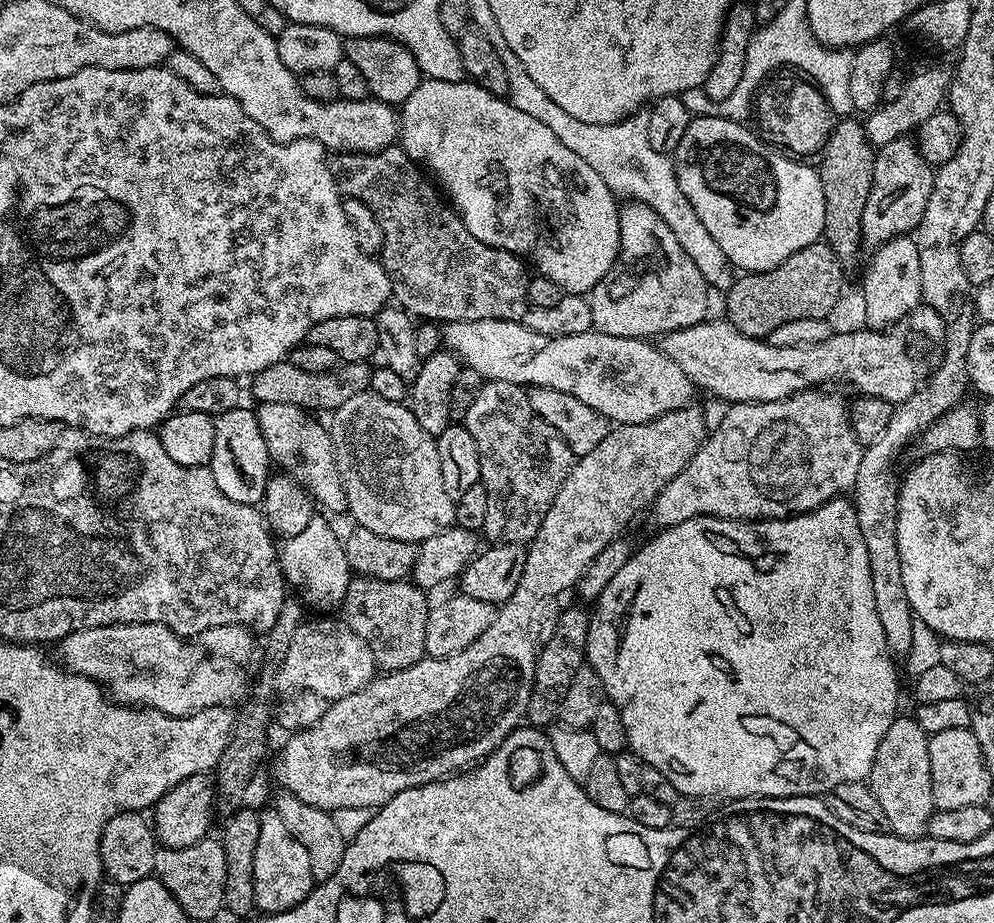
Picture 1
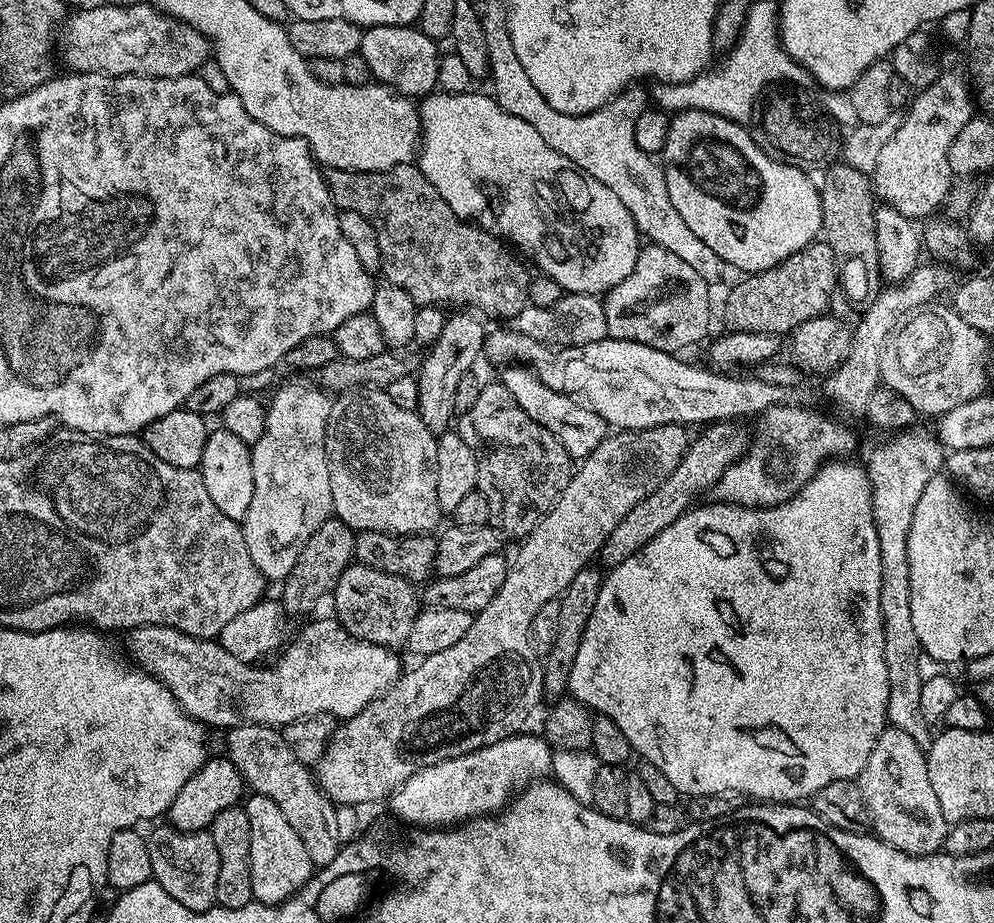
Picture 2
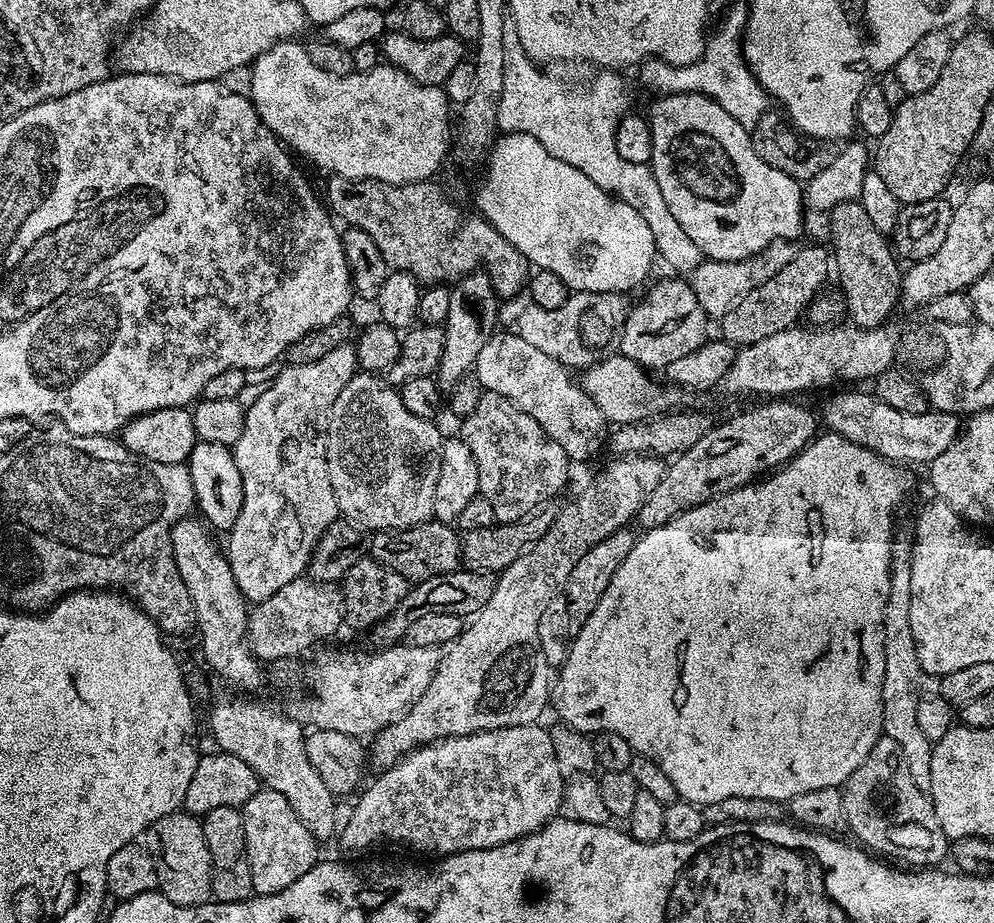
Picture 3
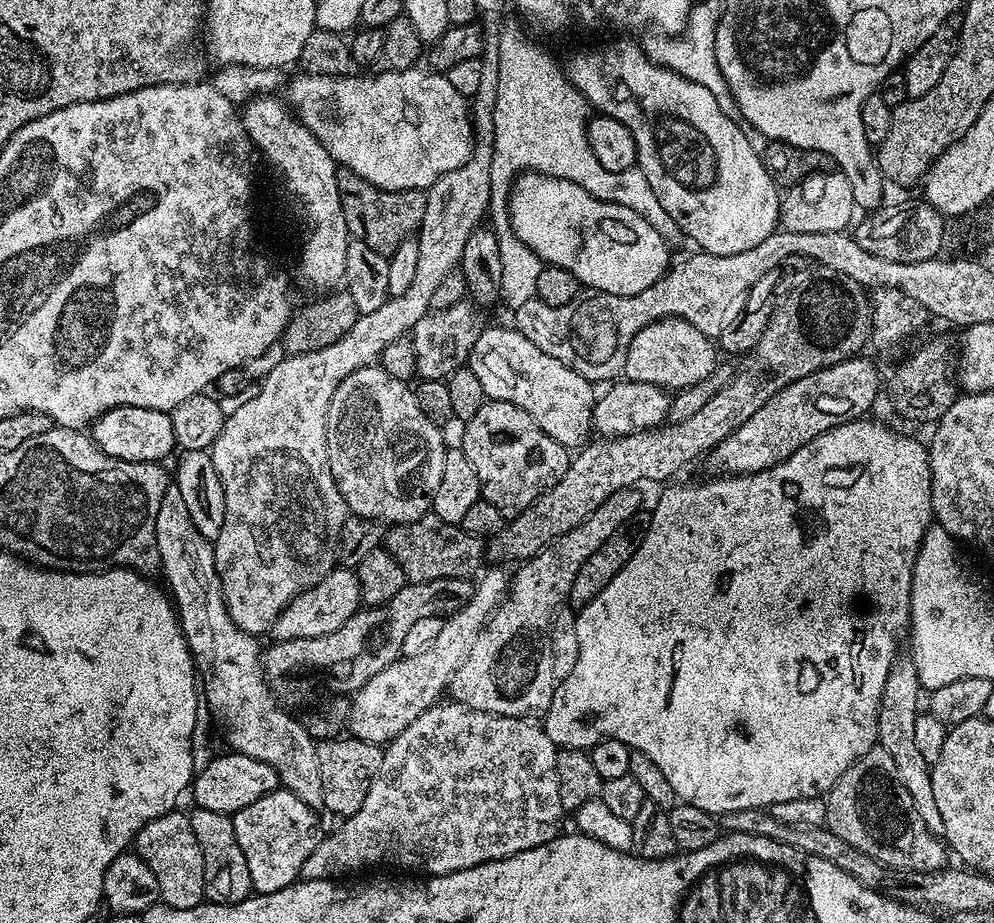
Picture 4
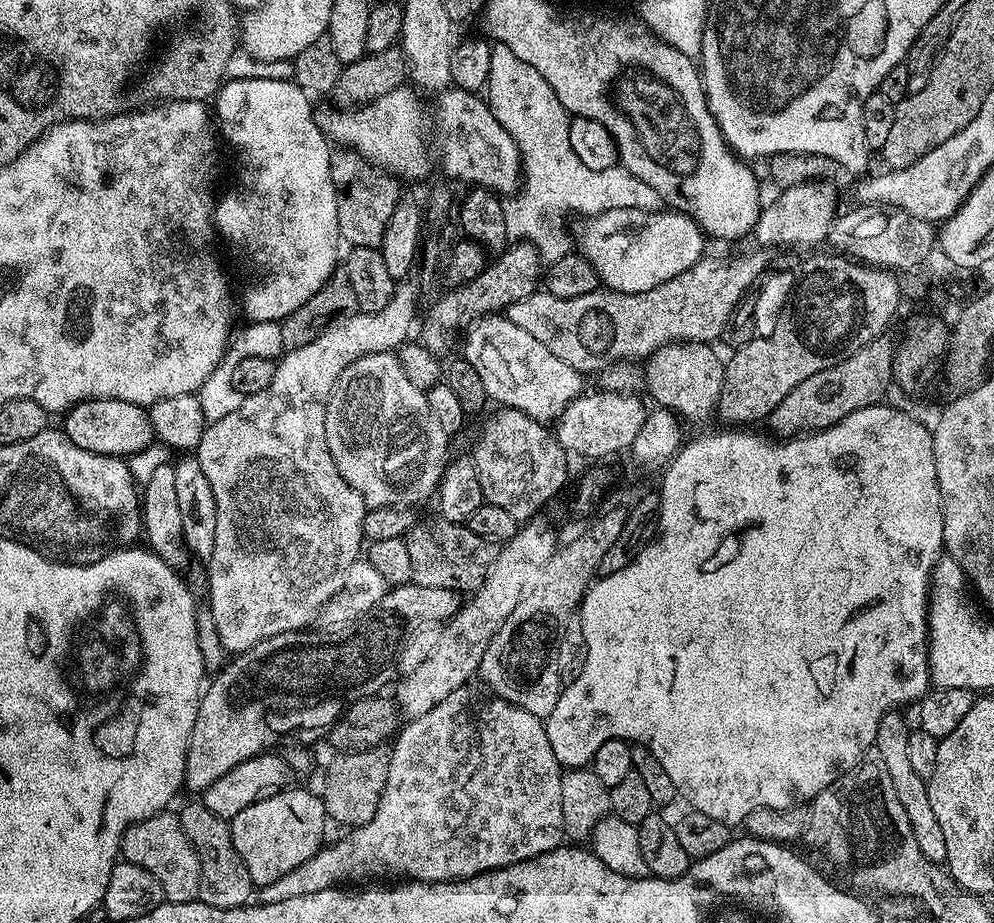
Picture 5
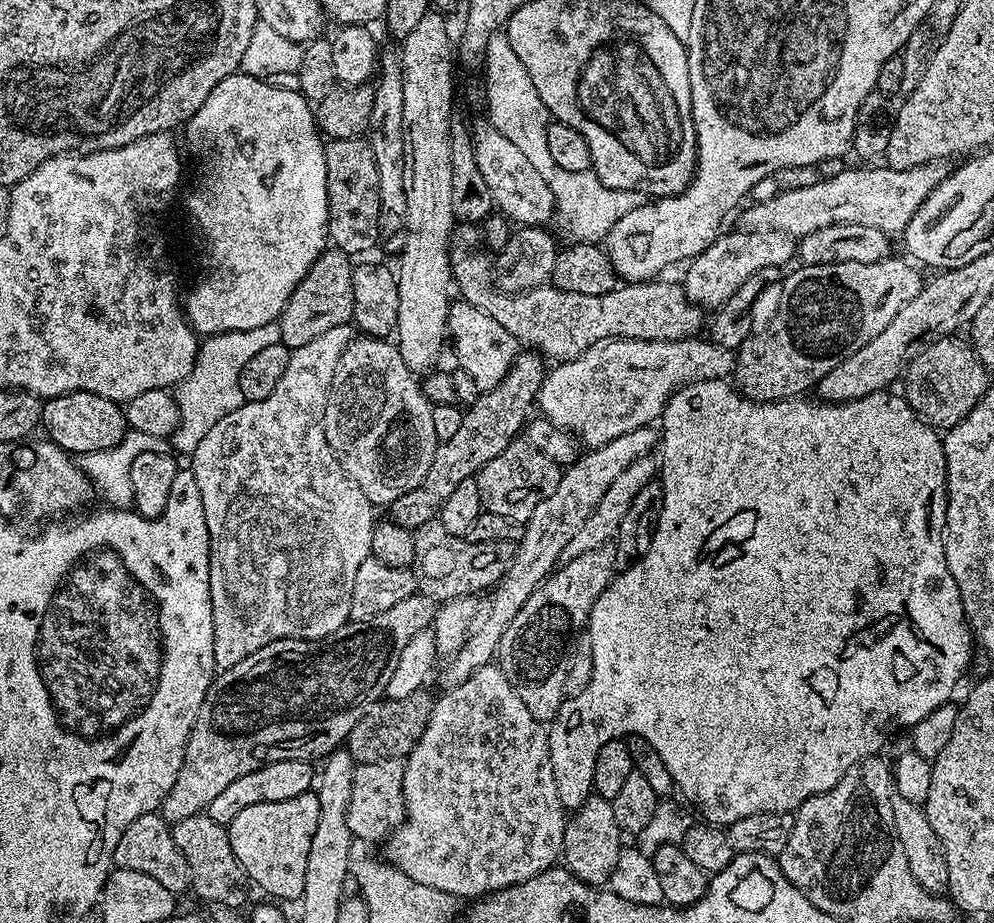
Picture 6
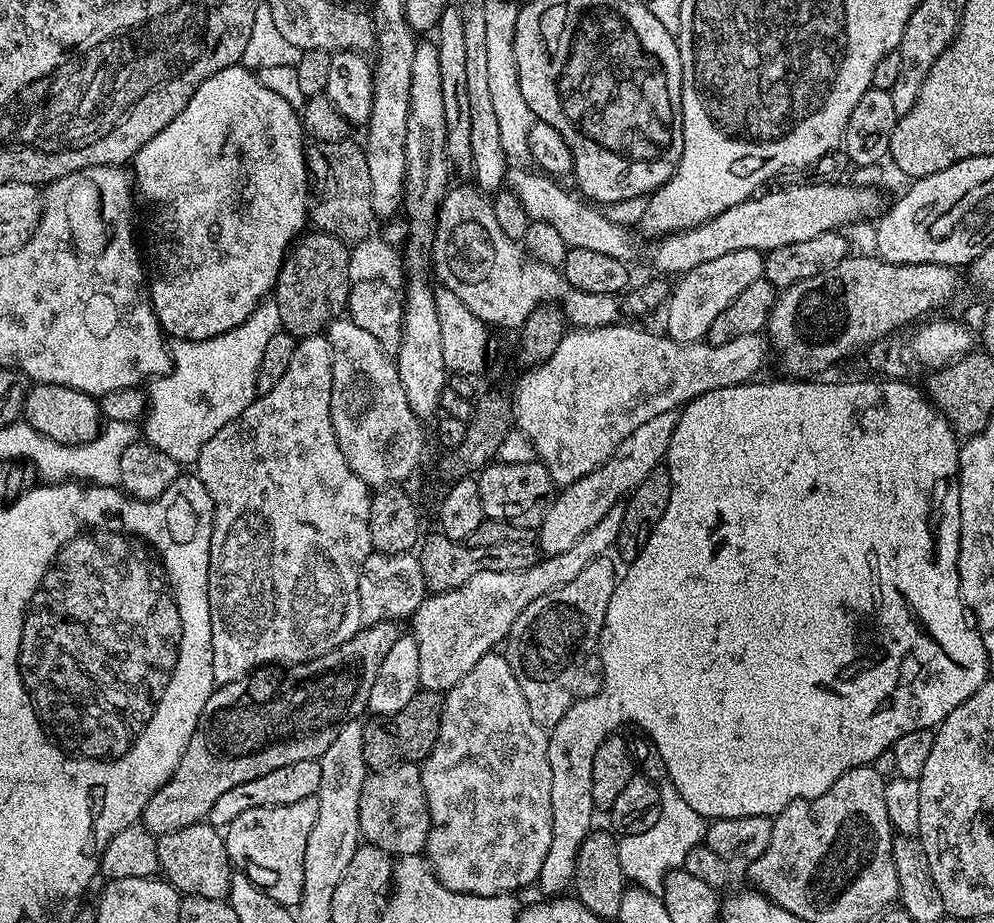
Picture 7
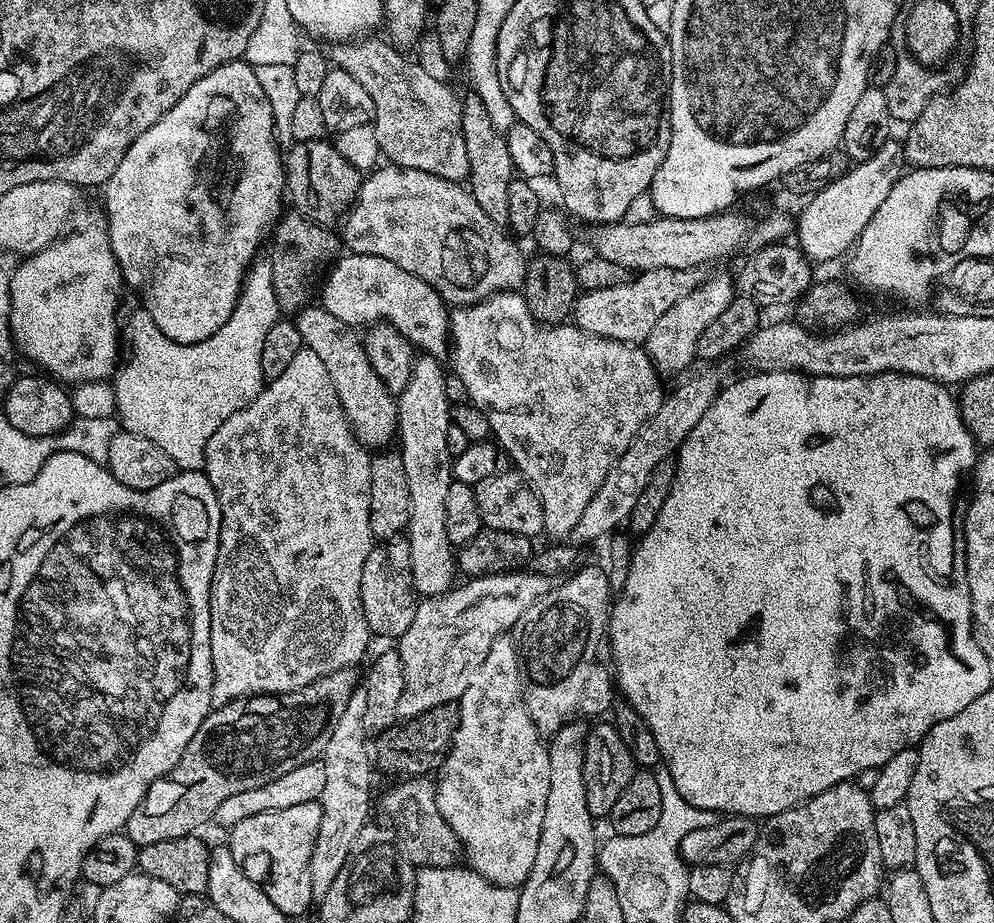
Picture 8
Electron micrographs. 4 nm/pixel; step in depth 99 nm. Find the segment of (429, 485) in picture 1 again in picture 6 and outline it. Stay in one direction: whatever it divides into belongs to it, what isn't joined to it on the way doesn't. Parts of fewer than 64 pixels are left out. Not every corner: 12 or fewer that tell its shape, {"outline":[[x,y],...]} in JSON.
{"outline":[[395,343],[338,358],[324,429],[374,506],[426,478],[432,405]]}

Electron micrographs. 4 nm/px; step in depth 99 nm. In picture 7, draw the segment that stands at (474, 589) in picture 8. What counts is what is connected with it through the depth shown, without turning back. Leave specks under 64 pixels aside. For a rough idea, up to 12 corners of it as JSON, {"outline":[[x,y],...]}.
{"outline":[[615,504],[570,550],[483,571],[410,617],[421,689],[447,694],[518,614],[615,549]]}

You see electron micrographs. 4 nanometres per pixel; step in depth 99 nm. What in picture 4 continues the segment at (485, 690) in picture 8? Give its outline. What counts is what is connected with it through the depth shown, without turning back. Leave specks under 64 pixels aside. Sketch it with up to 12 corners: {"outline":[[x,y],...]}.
{"outline":[[437,702],[305,880],[445,876],[561,835],[539,723]]}

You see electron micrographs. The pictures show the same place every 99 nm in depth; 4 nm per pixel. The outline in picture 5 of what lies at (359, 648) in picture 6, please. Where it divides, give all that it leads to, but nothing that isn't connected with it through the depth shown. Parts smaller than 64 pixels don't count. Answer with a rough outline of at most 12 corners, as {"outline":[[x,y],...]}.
{"outline":[[389,587],[341,628],[274,634],[200,697],[184,771],[202,794],[272,732],[328,730],[397,679],[448,588]]}

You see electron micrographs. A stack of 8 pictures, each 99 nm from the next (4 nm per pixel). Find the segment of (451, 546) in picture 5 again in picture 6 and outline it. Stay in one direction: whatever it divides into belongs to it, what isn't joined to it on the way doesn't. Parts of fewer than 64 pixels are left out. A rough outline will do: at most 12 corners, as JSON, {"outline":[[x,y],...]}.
{"outline":[[414,531],[414,575],[437,602],[491,589],[515,543]]}

